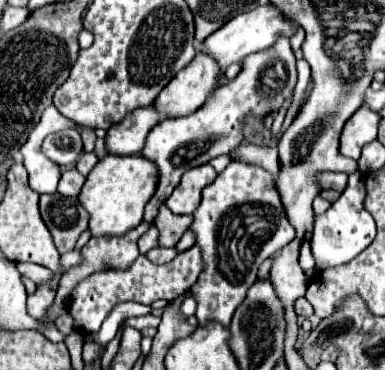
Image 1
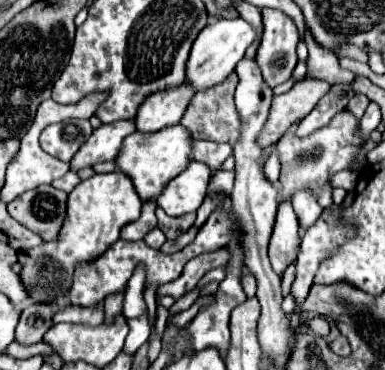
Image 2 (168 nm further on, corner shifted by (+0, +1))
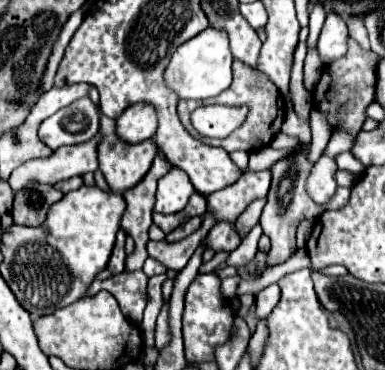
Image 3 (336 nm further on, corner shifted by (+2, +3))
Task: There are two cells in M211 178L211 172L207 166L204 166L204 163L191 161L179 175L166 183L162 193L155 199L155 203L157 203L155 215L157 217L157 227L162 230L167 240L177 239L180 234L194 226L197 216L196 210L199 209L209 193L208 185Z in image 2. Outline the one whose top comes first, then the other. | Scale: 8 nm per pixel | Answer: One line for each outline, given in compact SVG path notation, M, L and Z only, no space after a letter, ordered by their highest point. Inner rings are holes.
M188 162L187 167L179 175L166 183L155 203L169 217L196 212L209 193L208 185L211 178L211 172L204 163Z
M157 207L155 211L157 227L162 230L167 240L177 239L180 234L192 228L196 221L196 212L186 213L178 217L169 217L162 208Z

